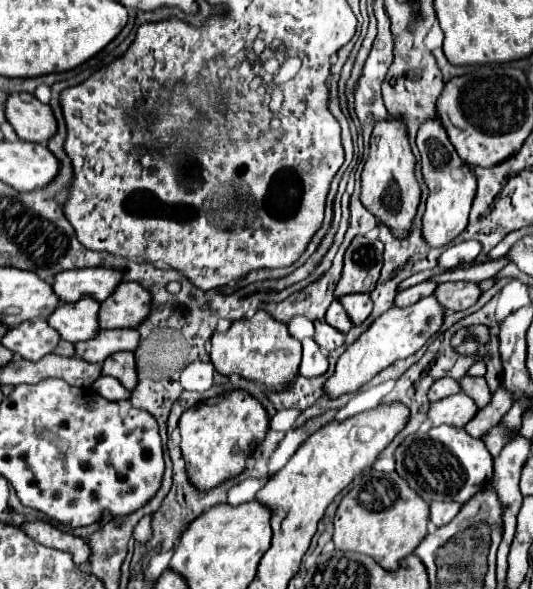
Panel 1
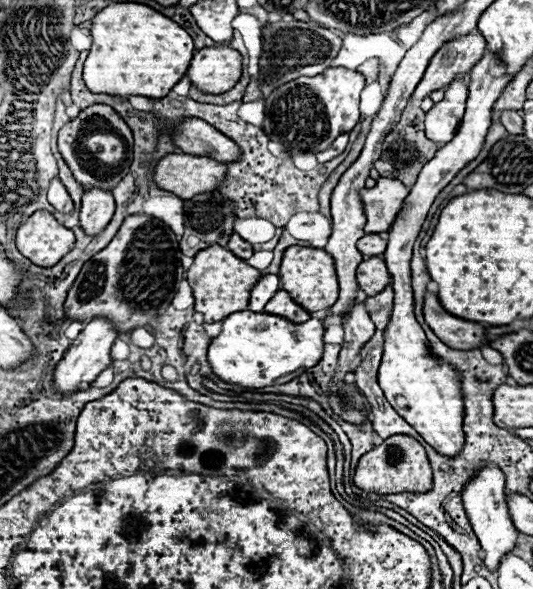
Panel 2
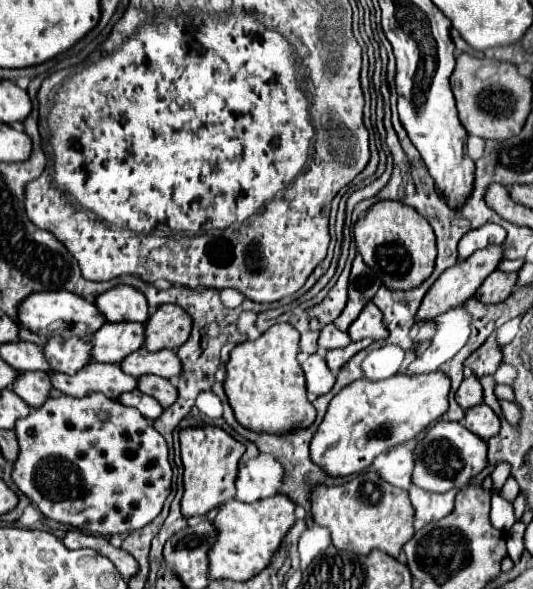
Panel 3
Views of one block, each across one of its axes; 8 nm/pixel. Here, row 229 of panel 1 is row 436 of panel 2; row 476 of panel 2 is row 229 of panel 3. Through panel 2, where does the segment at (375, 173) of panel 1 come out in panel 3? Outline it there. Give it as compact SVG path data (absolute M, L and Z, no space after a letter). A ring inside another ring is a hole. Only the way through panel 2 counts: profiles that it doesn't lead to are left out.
M378 202L354 226L354 240L366 266L378 274L390 290L412 290L434 272L436 238L432 226L414 208L400 202Z

